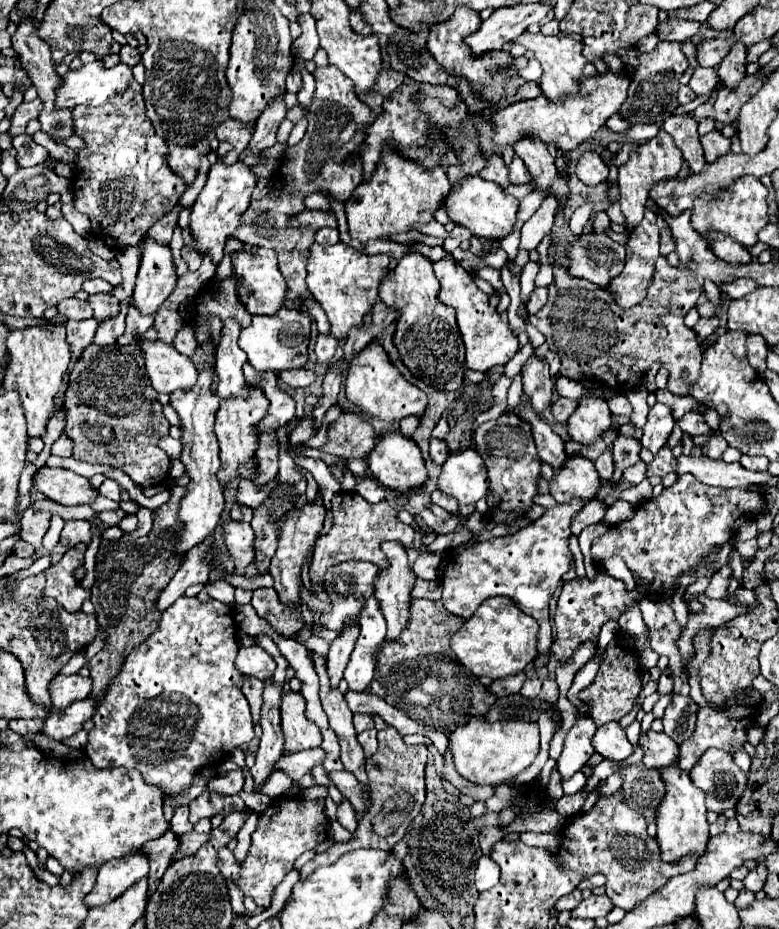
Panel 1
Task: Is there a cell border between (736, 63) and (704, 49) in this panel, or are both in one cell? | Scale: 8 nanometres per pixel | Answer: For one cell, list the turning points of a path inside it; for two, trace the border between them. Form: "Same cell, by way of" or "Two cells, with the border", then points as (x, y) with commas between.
Two cells, with the border (716, 68), (720, 65), (720, 62), (722, 62), (722, 60), (731, 52), (731, 49), (734, 47), (735, 43), (739, 43), (741, 41)

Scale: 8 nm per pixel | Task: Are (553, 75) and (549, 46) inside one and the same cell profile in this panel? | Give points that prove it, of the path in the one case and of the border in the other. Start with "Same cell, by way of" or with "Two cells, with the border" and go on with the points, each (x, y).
Same cell, by way of (552, 61)

